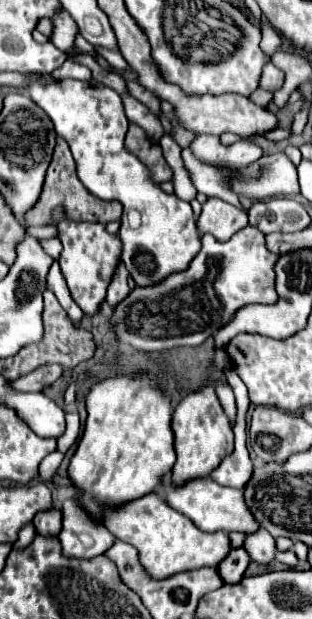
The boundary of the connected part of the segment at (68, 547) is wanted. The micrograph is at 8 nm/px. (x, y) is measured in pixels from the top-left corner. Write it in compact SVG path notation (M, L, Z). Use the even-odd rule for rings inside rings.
M64 501L62 507L62 531L58 535L62 545L62 555L74 559L92 559L102 555L114 543L114 535L84 513L84 509L74 501Z

